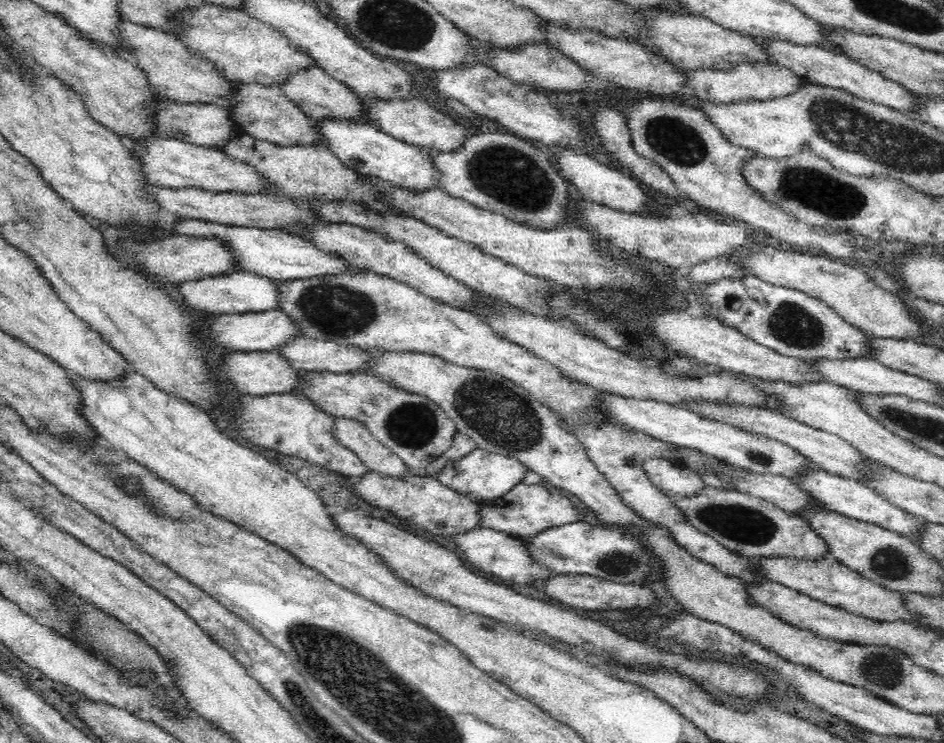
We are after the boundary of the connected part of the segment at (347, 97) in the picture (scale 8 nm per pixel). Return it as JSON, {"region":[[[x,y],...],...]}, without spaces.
{"region":[[[310,68],[308,72],[294,74],[288,80],[288,84],[282,85],[281,89],[294,104],[297,104],[298,108],[302,109],[302,112],[305,112],[314,120],[338,119],[338,121],[348,121],[348,123],[350,121],[360,121],[360,123],[368,123],[368,125],[380,129],[378,121],[373,120],[367,114],[361,97],[349,86],[328,75],[323,69]]]}

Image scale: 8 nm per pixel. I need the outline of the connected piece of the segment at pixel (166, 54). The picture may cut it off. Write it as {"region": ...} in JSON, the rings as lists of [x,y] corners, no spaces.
{"region":[[[122,22],[122,35],[126,45],[132,49],[130,62],[140,68],[148,77],[154,92],[161,98],[182,104],[216,104],[228,108],[235,105],[235,98],[242,83],[230,81],[218,73],[218,67],[205,56],[196,56],[173,34],[160,32],[144,25]]]}

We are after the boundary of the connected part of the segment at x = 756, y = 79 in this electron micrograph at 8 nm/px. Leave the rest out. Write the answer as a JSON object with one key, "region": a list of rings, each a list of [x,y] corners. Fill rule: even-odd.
{"region":[[[740,64],[738,68],[730,72],[719,72],[718,70],[698,70],[692,71],[690,78],[690,88],[693,96],[700,98],[702,102],[730,104],[740,101],[756,101],[775,99],[786,96],[798,90],[798,86],[804,84],[804,80],[791,72],[784,66],[759,66],[759,64]]]}

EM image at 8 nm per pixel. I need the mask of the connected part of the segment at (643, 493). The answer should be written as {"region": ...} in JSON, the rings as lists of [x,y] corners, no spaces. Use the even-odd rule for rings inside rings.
{"region":[[[374,271],[343,275],[282,281],[280,284],[282,300],[279,309],[293,317],[304,337],[368,349],[428,353],[458,366],[499,374],[519,384],[558,415],[564,428],[584,445],[589,459],[602,472],[624,505],[647,524],[666,529],[674,543],[694,559],[714,566],[722,575],[740,579],[746,586],[773,581],[763,574],[759,563],[740,557],[714,540],[713,536],[690,524],[674,500],[650,481],[643,469],[644,461],[673,458],[685,447],[658,440],[648,432],[632,428],[627,422],[619,422],[605,406],[604,391],[566,376],[551,362],[498,334],[480,315],[438,303],[414,288]]]}

